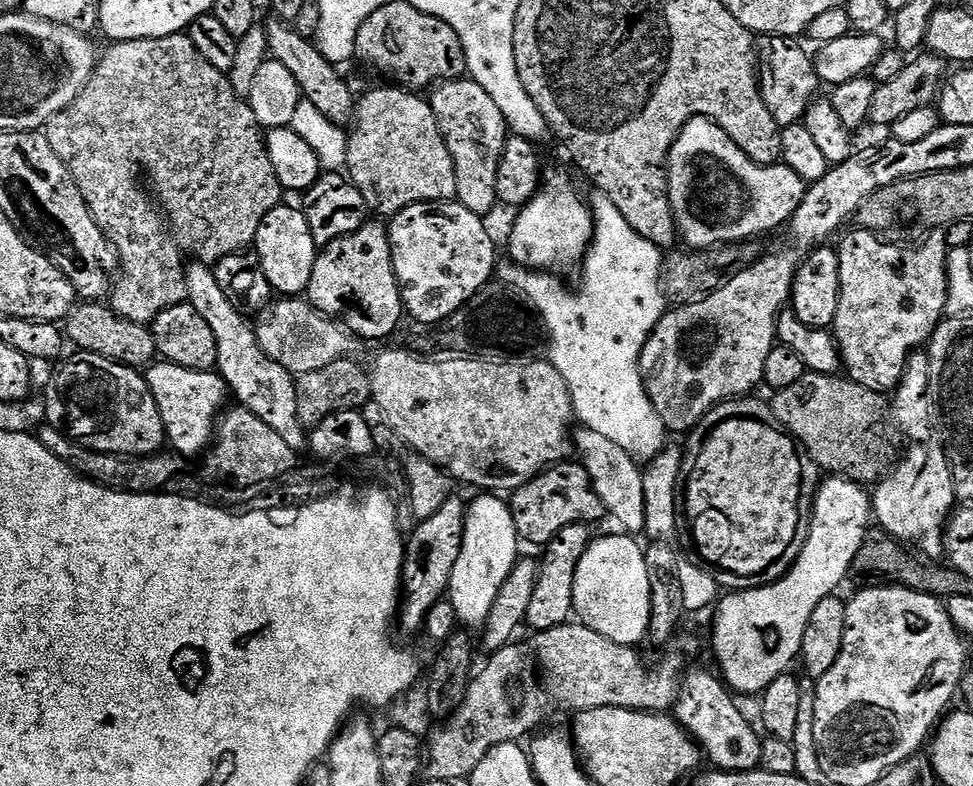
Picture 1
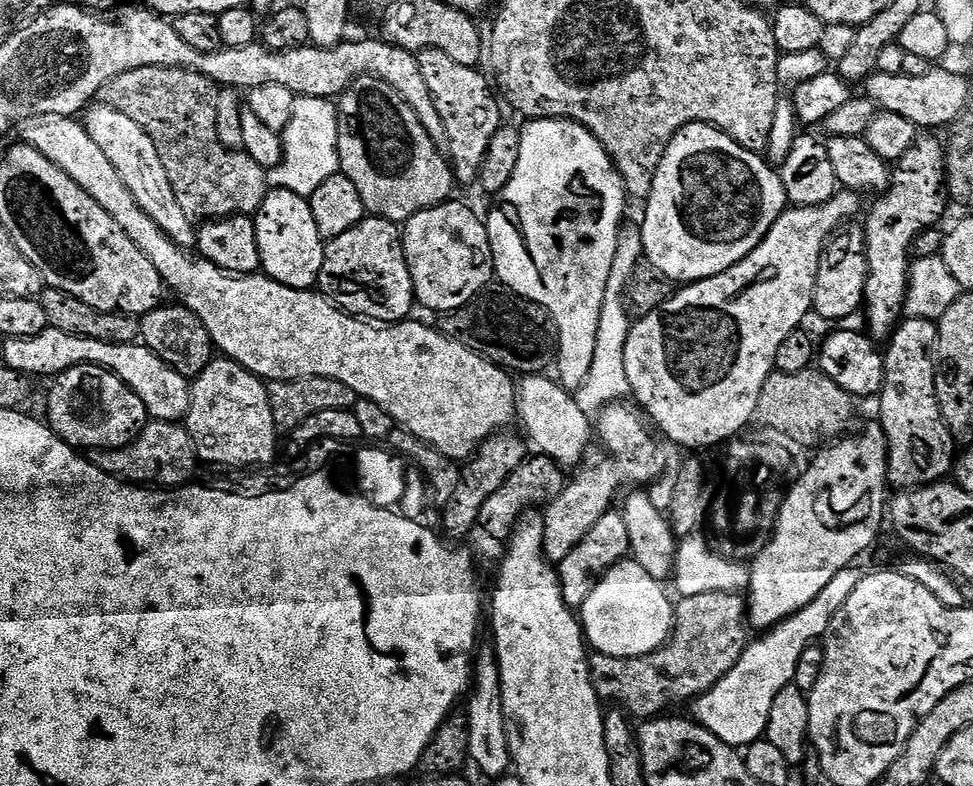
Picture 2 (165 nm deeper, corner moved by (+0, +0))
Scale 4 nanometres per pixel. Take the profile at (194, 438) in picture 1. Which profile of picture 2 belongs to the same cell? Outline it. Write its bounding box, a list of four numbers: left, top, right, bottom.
[3,326,192,424]

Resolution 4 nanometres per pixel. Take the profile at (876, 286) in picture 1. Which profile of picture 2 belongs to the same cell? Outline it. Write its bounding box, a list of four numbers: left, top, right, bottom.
[863,134,946,337]

